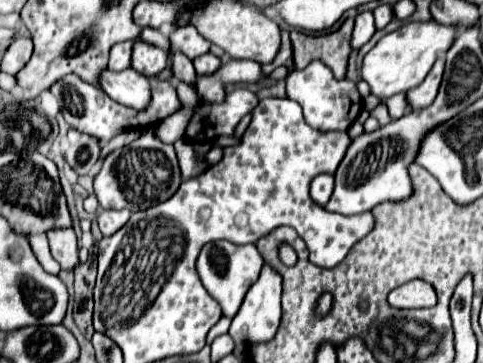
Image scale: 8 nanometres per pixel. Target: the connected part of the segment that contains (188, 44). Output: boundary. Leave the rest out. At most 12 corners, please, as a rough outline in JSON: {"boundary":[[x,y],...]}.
{"boundary":[[189,24],[173,28],[169,40],[190,60],[209,52],[209,40]]}

